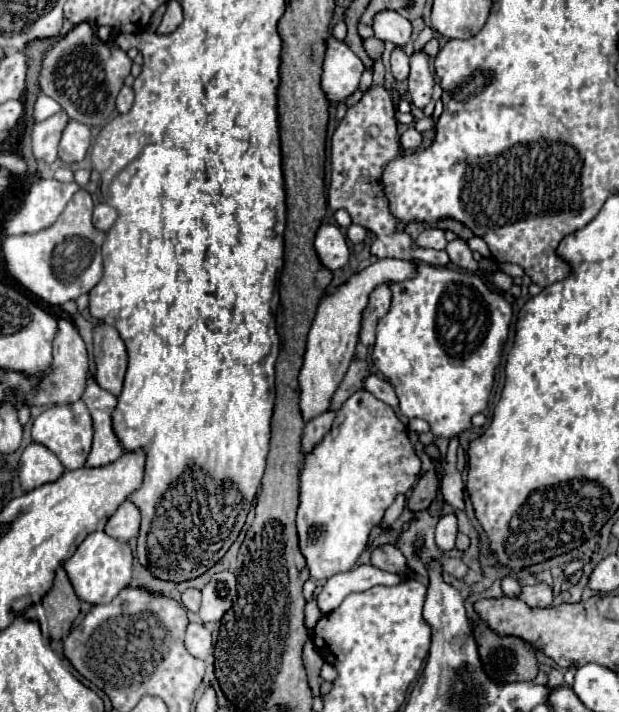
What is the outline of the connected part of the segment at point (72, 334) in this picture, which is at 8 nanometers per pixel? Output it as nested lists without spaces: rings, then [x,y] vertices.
[[[60,318],[58,320],[58,332],[54,336],[54,360],[52,360],[52,372],[44,378],[44,382],[40,384],[40,390],[36,394],[28,394],[24,396],[24,400],[28,402],[28,406],[42,406],[42,404],[72,404],[80,400],[82,392],[84,392],[84,382],[86,382],[86,374],[88,374],[88,352],[84,346],[82,336],[78,334],[76,326],[66,320]]]

